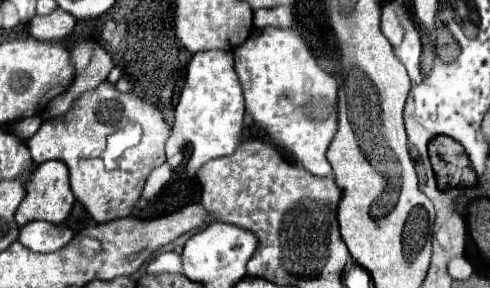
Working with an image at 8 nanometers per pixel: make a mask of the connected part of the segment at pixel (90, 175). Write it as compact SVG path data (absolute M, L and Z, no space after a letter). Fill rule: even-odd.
M102 82L98 88L82 94L70 112L44 122L40 130L26 140L26 146L36 164L46 160L62 160L68 166L74 196L84 204L88 214L102 224L132 214L142 196L148 174L166 162L164 144L168 136L170 126L162 120L160 110L152 102L134 96L132 92L122 94L110 82ZM126 126L140 126L140 142L124 150L124 154L118 158L118 168L108 170L102 158L106 140L110 134L124 130Z

